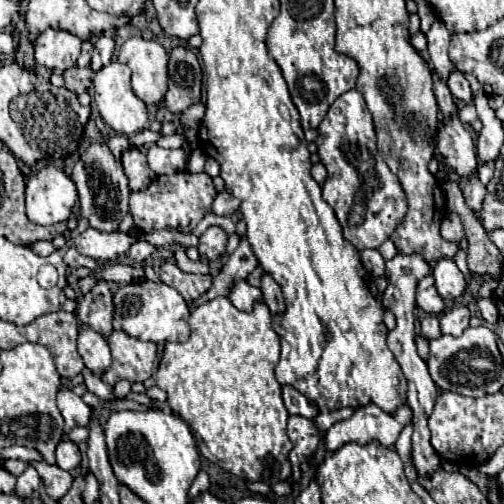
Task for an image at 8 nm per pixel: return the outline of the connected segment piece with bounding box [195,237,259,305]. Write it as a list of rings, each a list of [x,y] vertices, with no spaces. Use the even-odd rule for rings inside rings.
[[[241,237],[241,243],[237,247],[237,251],[229,257],[229,261],[225,263],[225,267],[221,269],[221,273],[213,279],[213,287],[203,295],[199,297],[199,301],[195,301],[195,305],[199,303],[205,303],[213,297],[219,297],[219,295],[227,295],[229,293],[229,287],[237,281],[237,279],[247,279],[247,275],[259,265],[249,241],[245,237]]]

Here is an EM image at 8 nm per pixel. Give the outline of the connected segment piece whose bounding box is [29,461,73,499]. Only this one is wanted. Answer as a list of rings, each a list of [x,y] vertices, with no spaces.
[[[32,461],[29,463],[31,467],[37,469],[37,473],[41,475],[45,487],[47,487],[47,493],[53,497],[53,499],[61,499],[67,489],[71,487],[73,483],[73,475],[69,471],[63,471],[59,469],[57,465],[47,465],[47,463],[39,463],[39,461]]]

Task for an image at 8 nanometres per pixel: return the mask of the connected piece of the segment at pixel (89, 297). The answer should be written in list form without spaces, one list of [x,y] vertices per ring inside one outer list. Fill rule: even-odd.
[[[99,279],[97,285],[83,297],[77,309],[77,317],[81,323],[91,325],[91,329],[103,333],[111,333],[111,319],[113,319],[113,295],[107,287],[105,279]]]

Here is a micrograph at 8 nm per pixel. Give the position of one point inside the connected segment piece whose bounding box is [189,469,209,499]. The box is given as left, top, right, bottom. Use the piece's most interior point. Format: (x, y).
(201, 483)

